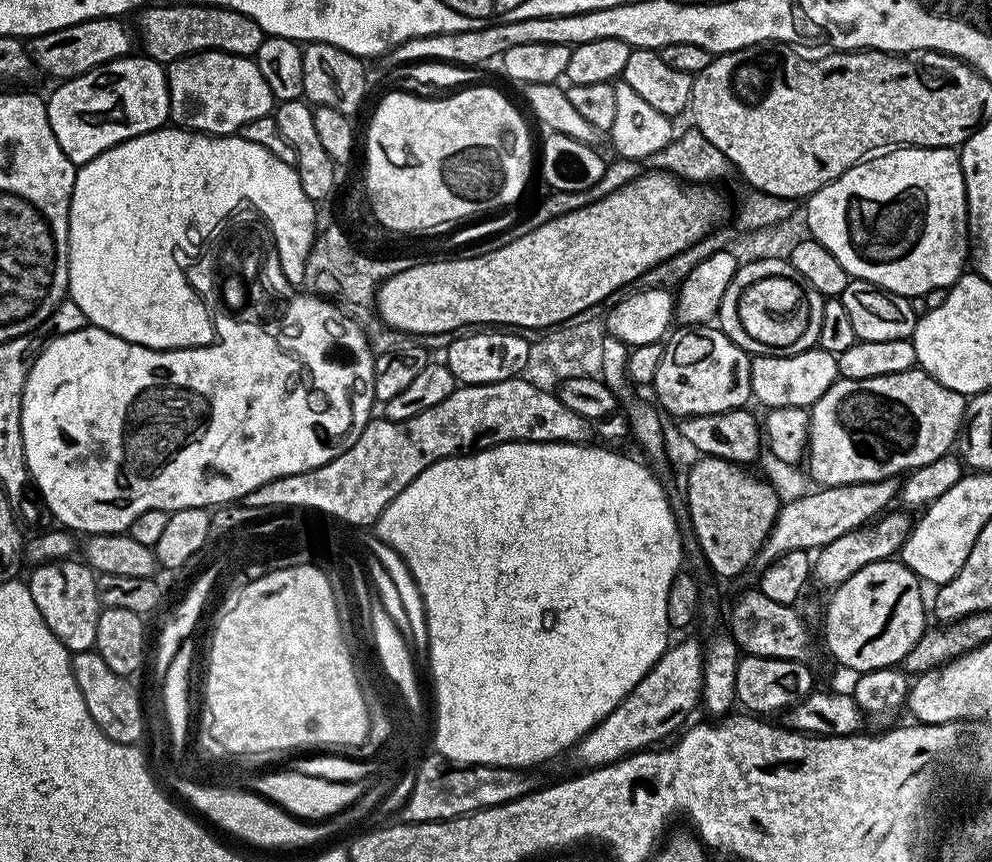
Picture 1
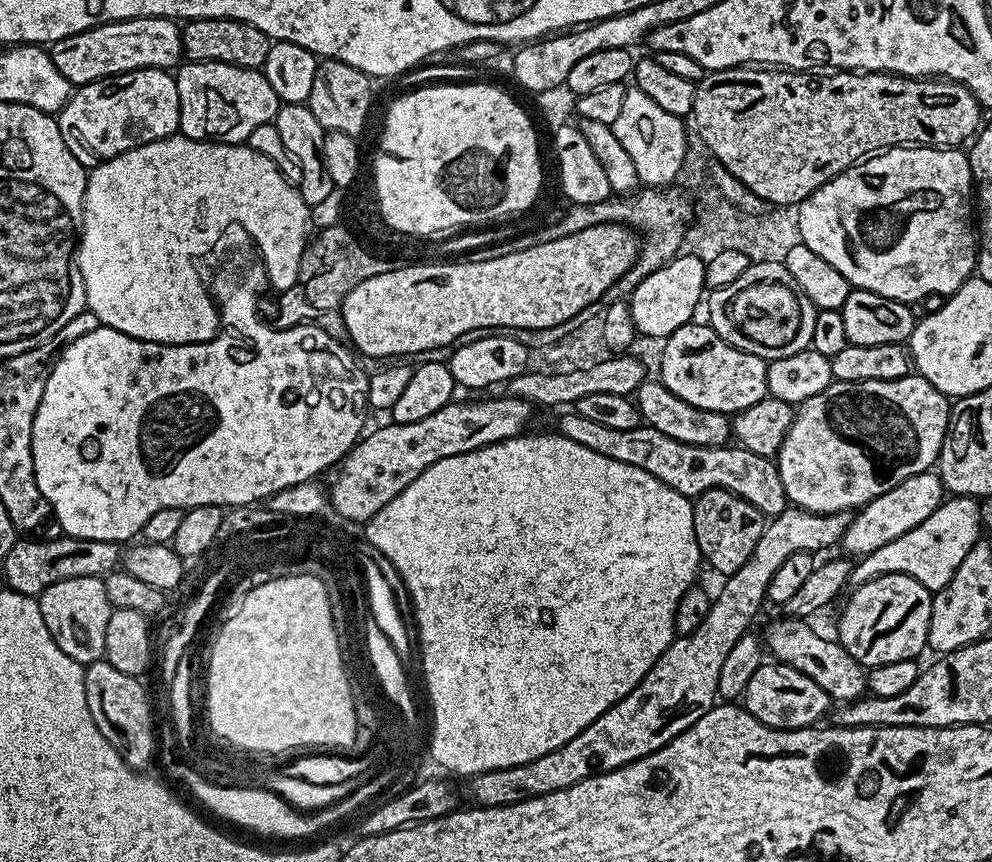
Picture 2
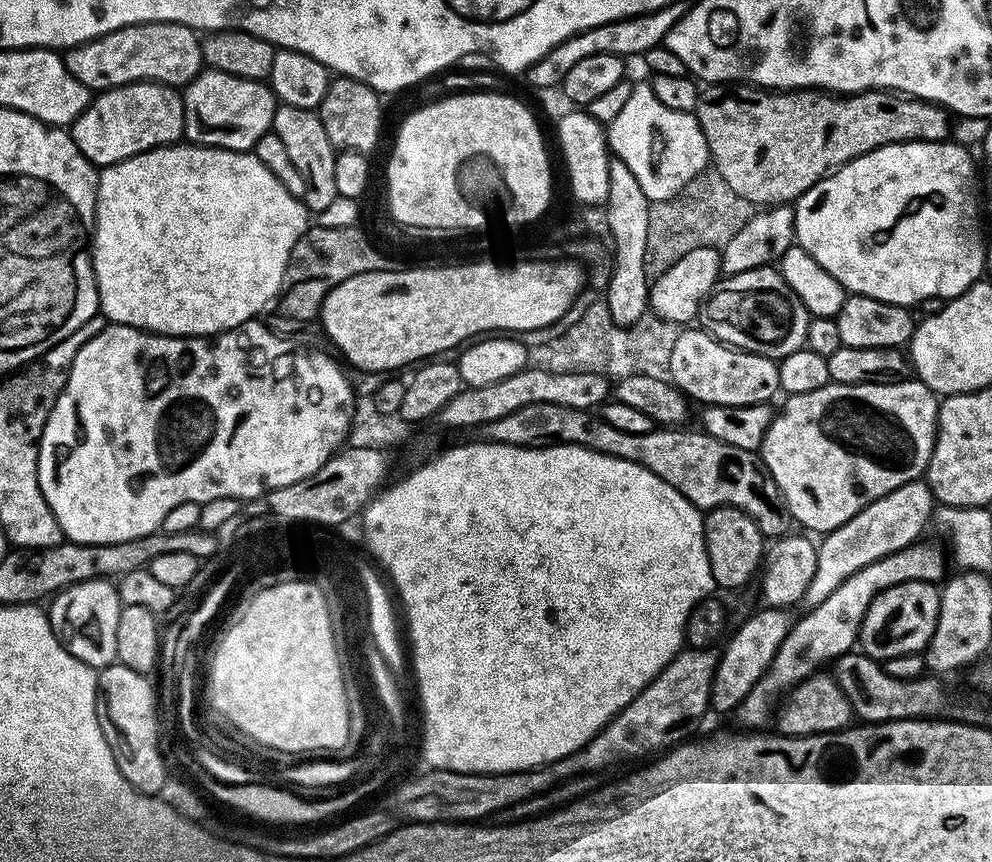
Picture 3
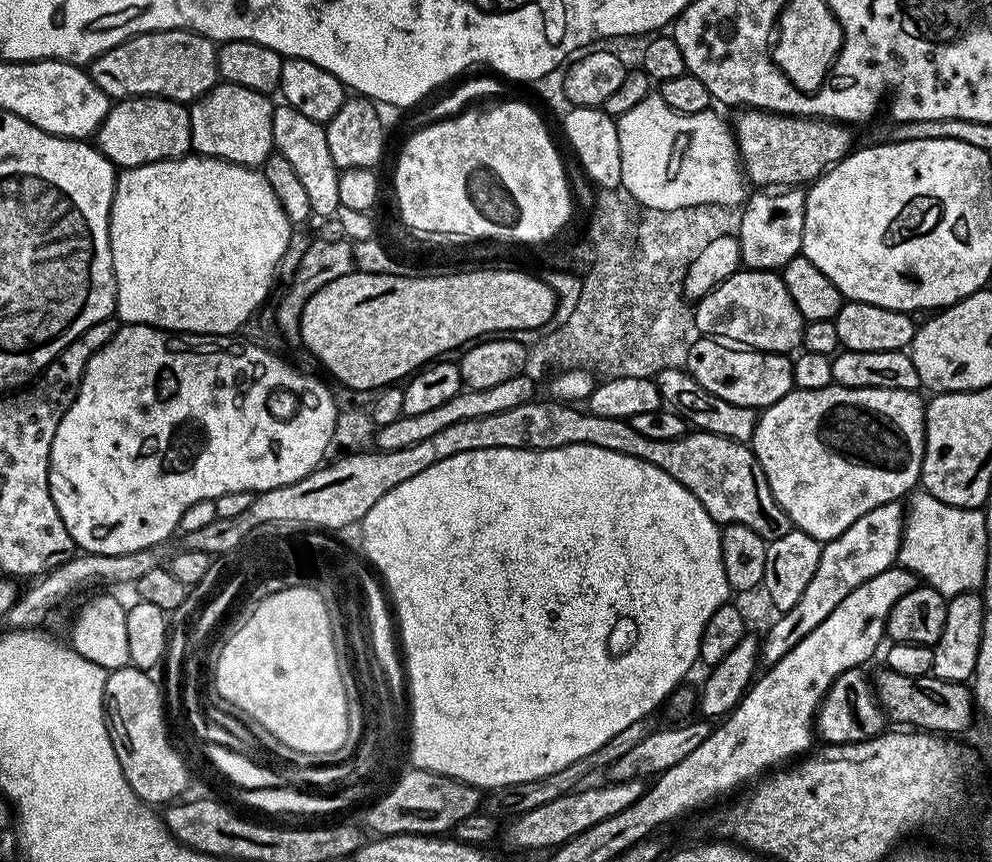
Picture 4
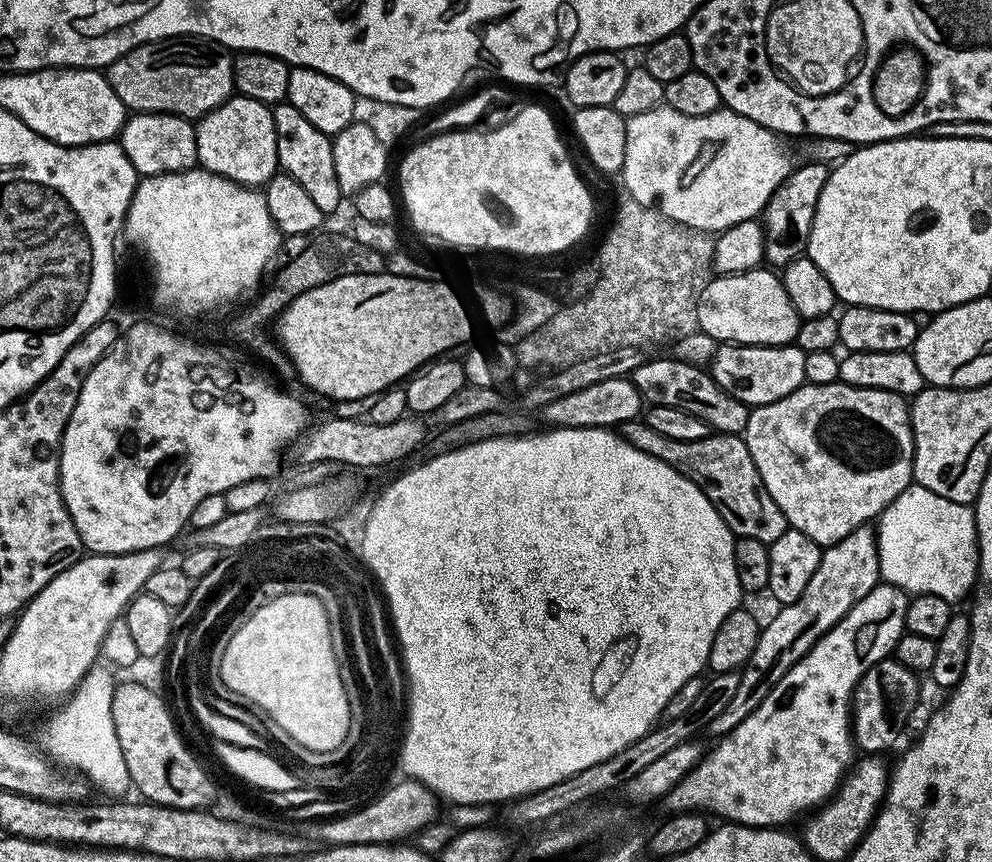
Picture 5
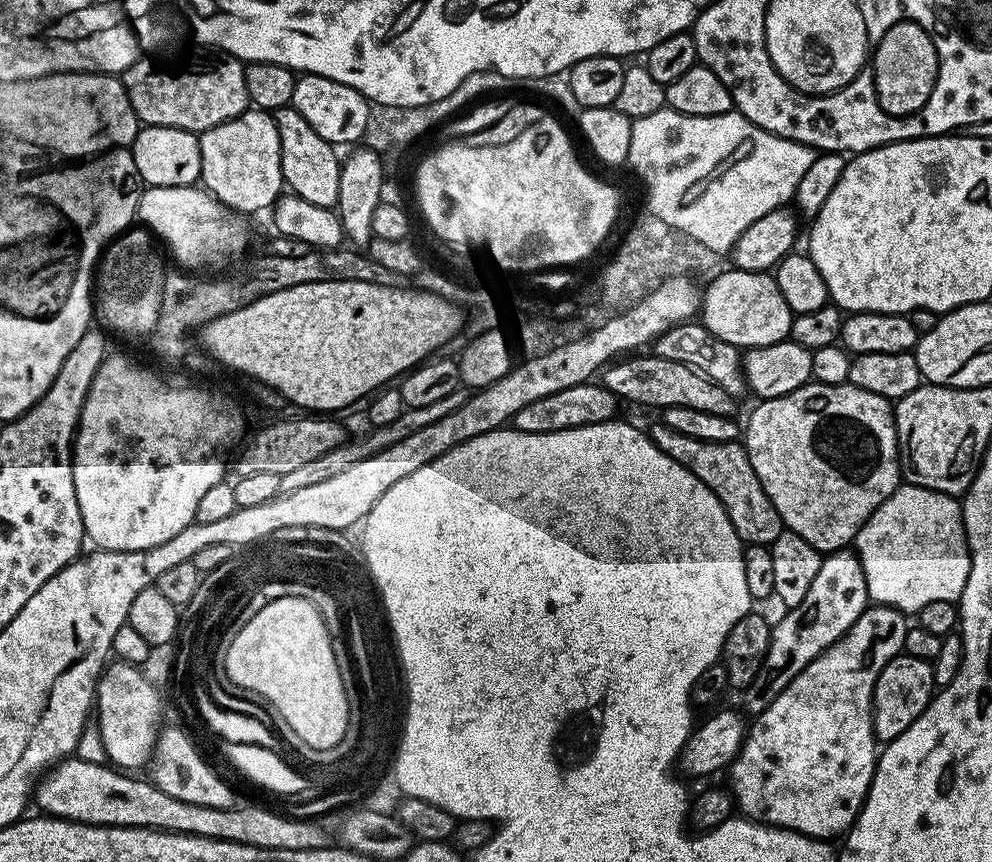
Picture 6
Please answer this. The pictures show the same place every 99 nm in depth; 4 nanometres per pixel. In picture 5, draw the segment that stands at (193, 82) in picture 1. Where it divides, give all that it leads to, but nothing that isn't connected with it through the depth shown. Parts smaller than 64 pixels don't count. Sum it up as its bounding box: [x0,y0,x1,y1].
[195,94,278,189]

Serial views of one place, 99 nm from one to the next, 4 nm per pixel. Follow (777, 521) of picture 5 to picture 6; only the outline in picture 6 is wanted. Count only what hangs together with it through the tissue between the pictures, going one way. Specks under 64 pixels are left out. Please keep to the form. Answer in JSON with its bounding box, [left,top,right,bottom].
[647,422,785,546]

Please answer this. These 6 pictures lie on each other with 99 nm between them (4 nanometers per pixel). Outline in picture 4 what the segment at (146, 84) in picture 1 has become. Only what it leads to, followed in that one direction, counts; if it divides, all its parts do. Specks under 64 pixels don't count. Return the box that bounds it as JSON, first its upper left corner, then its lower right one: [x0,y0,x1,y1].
[94,96,192,170]

